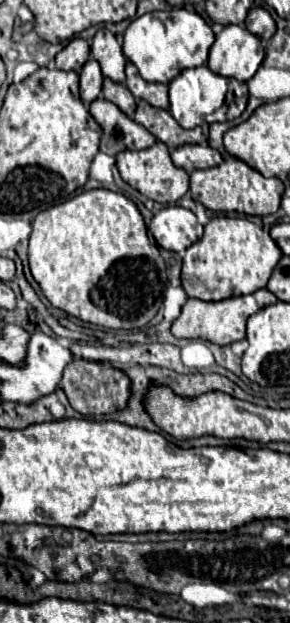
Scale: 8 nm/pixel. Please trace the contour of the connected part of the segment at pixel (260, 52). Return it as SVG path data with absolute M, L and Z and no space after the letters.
M226 25L210 47L208 67L238 81L248 81L264 59L264 47L256 35L242 25Z

